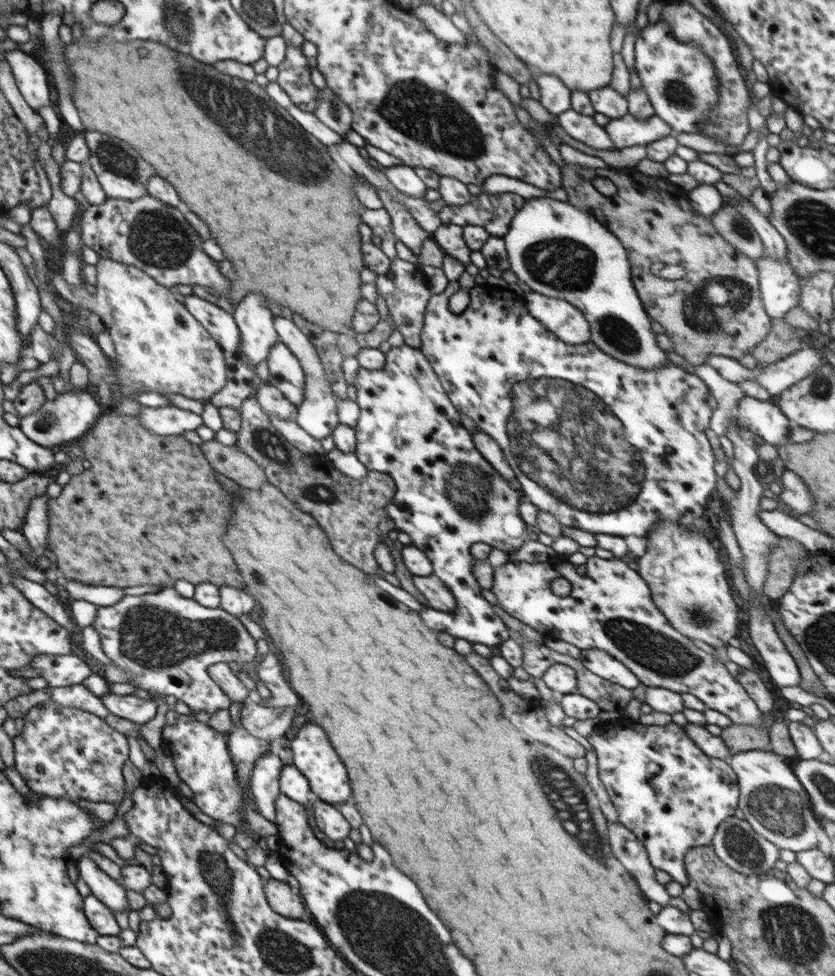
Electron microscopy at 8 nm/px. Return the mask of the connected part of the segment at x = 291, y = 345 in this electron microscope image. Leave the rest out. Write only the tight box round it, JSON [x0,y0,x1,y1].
[274,316,340,440]

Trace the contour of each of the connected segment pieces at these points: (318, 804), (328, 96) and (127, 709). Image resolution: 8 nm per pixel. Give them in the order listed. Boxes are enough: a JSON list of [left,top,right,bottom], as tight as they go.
[[312,799,351,840],[313,86,352,137],[101,692,158,724]]

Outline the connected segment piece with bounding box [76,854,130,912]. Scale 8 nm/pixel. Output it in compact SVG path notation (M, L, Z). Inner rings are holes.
M82 855L76 863L79 869L79 879L86 883L92 895L114 912L130 911L125 888L104 873L90 858L90 855Z

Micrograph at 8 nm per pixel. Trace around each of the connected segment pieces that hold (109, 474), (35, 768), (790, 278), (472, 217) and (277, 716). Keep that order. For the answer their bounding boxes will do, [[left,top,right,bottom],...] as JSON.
[[45,412,245,589],[13,701,129,805],[759,258,800,320],[437,193,524,237],[241,698,296,743]]

